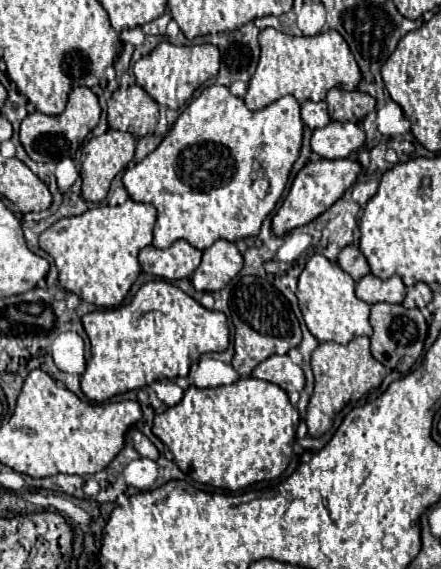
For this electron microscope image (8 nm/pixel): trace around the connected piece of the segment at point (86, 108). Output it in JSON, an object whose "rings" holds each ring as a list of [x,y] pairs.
{"rings":[[[75,87],[69,95],[69,101],[67,101],[67,107],[61,115],[43,115],[39,111],[27,115],[21,123],[21,145],[25,147],[27,155],[33,159],[33,161],[61,161],[65,157],[73,157],[75,151],[79,149],[81,141],[97,127],[99,123],[99,117],[101,117],[101,107],[99,107],[99,101],[97,101],[97,95],[87,89],[87,87]]]}

